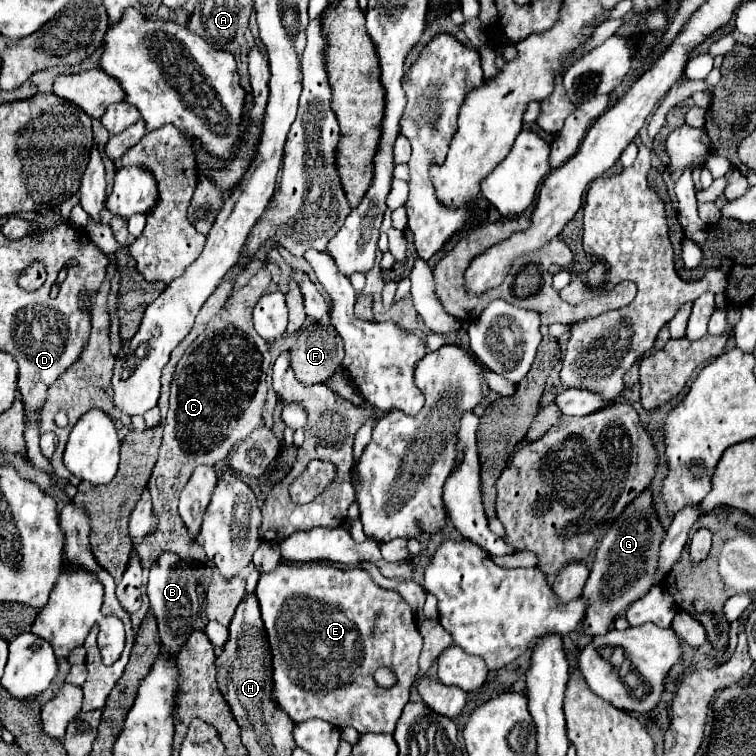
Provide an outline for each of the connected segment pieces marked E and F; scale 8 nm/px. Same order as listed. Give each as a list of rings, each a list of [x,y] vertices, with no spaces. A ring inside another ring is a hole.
[[[281,562],[275,570],[261,574],[255,594],[269,634],[275,700],[279,702],[281,710],[285,710],[295,722],[319,718],[335,728],[353,726],[359,734],[395,730],[399,714],[409,702],[411,688],[417,680],[417,660],[423,648],[423,636],[419,634],[417,622],[399,592],[377,586],[361,568],[353,568],[351,572],[321,564],[291,566]],[[301,636],[309,636],[309,642],[301,642]],[[381,666],[389,666],[397,678],[391,688],[379,686],[373,678]]]
[[[311,324],[305,326],[299,334],[297,344],[291,348],[291,366],[295,376],[303,384],[319,384],[331,378],[343,362],[343,340],[339,338],[337,330],[329,324]]]

